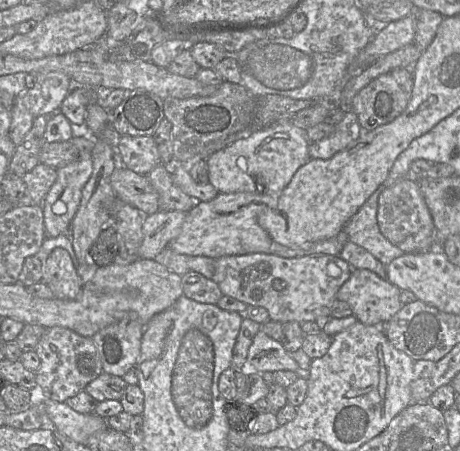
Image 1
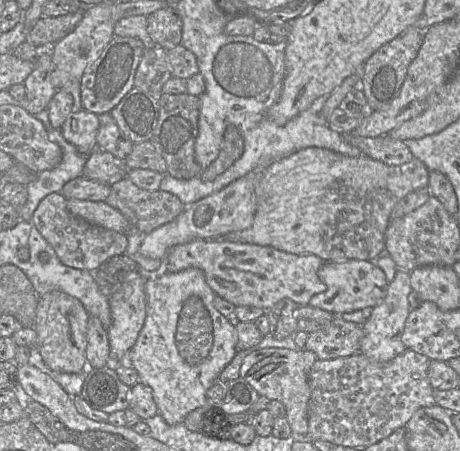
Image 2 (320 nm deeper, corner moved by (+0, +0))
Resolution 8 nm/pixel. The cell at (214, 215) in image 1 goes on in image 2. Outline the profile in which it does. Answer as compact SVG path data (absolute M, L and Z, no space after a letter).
M318 147L304 148L259 168L262 170L255 188L257 208L252 226L221 239L271 246L295 255L316 255L324 262L374 260L384 252L385 231L394 206L407 194L429 184L429 171L417 158L392 166L364 155L351 157Z

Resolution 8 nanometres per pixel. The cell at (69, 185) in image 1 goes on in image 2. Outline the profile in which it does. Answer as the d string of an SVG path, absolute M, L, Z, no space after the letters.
M82 108L66 118L61 132L64 139L73 144L80 153L90 155L97 148L96 135L99 123L98 114Z

